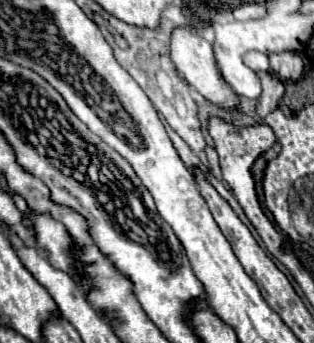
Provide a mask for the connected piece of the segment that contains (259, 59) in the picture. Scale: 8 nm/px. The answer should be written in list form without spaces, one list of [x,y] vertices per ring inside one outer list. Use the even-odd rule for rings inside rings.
[[[248,52],[248,54],[244,54],[244,64],[250,66],[252,70],[268,72],[268,58],[262,52]]]

